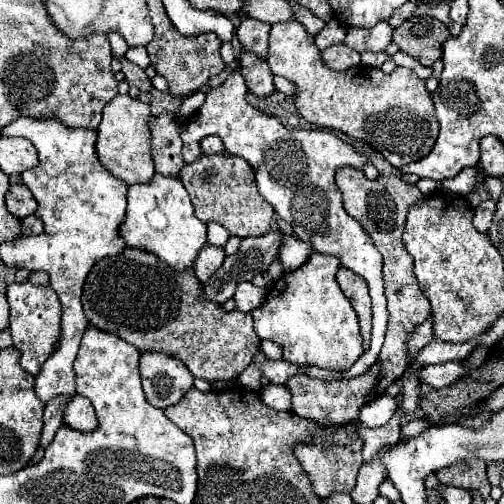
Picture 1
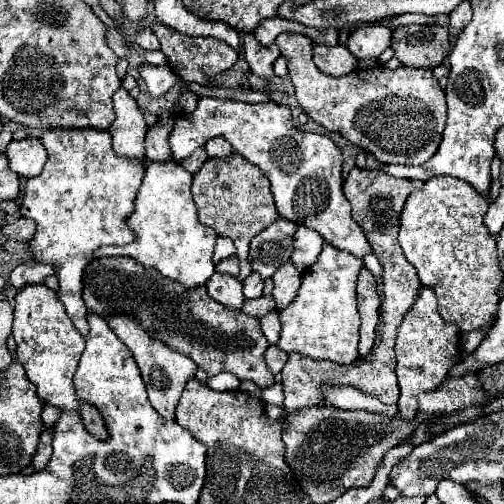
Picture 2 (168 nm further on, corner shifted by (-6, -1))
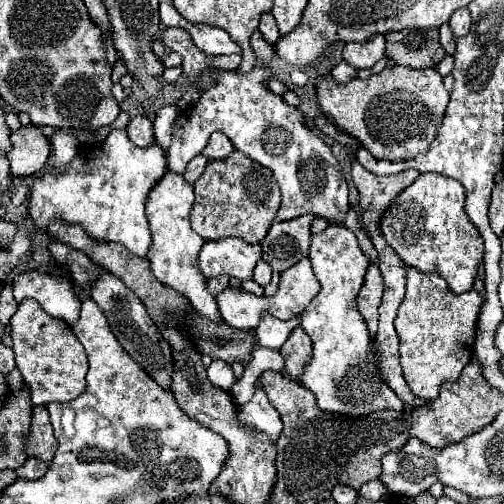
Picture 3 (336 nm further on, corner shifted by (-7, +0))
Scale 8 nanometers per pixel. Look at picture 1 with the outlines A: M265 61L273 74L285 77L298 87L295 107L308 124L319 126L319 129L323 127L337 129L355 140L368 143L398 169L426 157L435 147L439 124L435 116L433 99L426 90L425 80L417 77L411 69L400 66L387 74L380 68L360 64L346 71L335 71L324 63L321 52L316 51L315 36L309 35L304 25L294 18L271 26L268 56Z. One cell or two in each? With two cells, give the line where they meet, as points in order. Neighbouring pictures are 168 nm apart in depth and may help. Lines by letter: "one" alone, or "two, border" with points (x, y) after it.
A: one

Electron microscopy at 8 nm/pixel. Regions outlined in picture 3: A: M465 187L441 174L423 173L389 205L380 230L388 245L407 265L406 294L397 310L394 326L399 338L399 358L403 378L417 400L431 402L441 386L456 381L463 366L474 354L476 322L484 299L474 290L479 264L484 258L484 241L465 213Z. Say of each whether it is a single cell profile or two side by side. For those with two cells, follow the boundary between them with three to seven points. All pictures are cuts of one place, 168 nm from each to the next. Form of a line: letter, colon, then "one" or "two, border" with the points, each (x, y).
A: two, border (408, 266), (414, 266), (426, 273), (437, 273), (453, 293), (473, 289)

